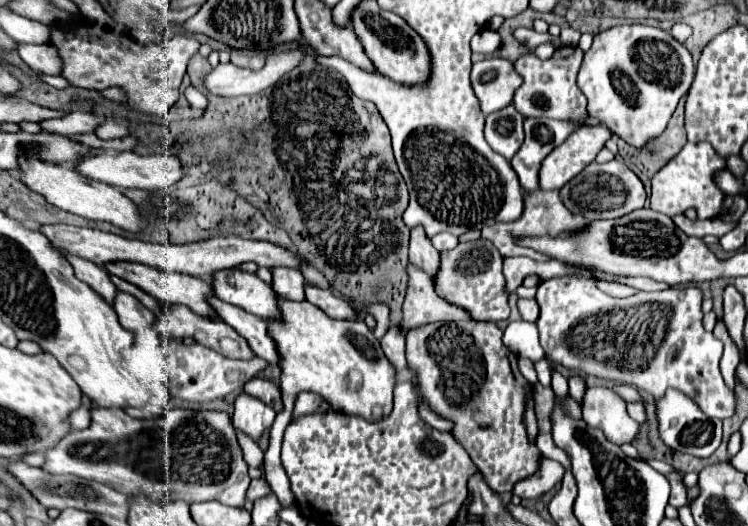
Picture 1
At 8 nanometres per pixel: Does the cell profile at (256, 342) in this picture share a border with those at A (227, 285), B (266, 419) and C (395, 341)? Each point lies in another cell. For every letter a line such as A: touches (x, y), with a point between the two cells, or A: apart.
A: touches (241, 308)
B: apart
C: apart

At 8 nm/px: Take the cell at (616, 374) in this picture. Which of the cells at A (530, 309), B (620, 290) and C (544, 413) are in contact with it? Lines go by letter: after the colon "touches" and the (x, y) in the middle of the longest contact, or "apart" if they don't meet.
A: touches (539, 309)
B: touches (602, 290)
C: apart

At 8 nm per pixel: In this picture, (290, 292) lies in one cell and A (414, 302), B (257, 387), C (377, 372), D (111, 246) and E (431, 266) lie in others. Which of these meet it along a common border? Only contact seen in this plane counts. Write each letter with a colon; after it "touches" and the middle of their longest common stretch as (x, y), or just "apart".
A: apart
B: apart
C: touches (292, 300)
D: touches (286, 267)
E: apart

